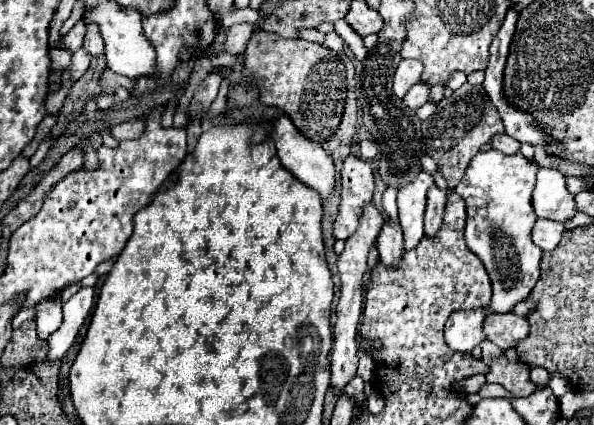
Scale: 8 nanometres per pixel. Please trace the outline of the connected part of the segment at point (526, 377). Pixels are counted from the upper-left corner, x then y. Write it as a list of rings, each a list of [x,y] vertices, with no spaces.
[[[492,341],[482,343],[482,361],[490,367],[486,381],[502,385],[512,397],[526,397],[536,391],[536,385],[530,381],[530,367],[520,361],[508,361],[504,351]]]

